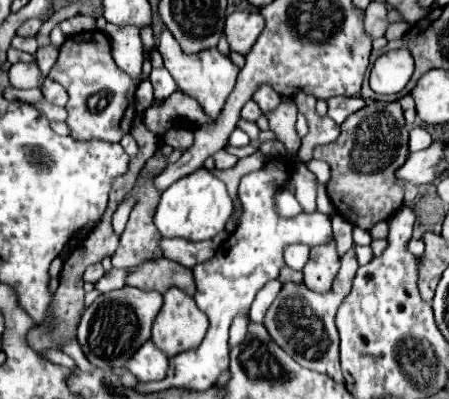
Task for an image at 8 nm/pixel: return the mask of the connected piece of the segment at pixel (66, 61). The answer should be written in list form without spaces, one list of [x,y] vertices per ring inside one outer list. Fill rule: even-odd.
[[[99,30],[67,38],[48,77],[69,89],[67,126],[71,128],[71,136],[77,140],[99,138],[107,142],[119,142],[121,136],[131,130],[135,120],[135,90],[139,82],[147,78],[145,74],[141,74],[137,80],[133,80],[127,72],[121,72],[121,68],[117,68],[115,60],[111,58],[109,38]],[[63,72],[67,76],[63,76]],[[131,90],[133,98],[129,102]]]

